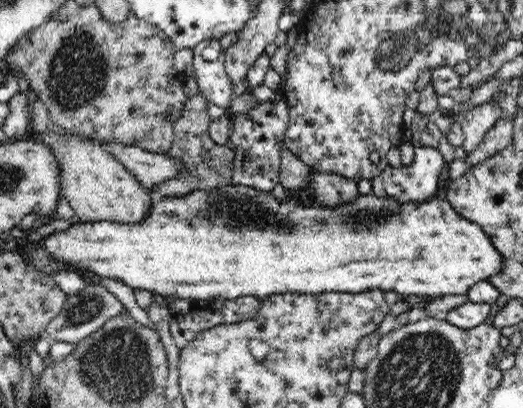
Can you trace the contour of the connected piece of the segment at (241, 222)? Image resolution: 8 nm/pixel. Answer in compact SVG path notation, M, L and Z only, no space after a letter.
M229 185L224 188L210 191L196 191L185 198L165 198L153 203L151 214L145 222L135 226L125 223L97 222L96 224L73 224L67 231L56 231L54 234L43 238L40 242L25 243L19 247L19 253L26 259L26 263L36 267L44 275L52 277L57 271L75 271L95 273L96 280L115 279L123 281L132 290L142 289L149 294L160 295L163 298L179 298L181 300L217 300L238 299L244 296L253 296L262 299L275 293L297 292L302 294L313 294L329 291L359 292L369 291L370 288L380 288L381 291L394 291L400 297L417 295L419 297L429 296L439 298L447 295L466 295L468 291L480 281L488 281L495 277L505 267L505 257L497 251L489 236L485 234L481 225L465 219L445 199L429 199L429 203L397 203L393 199L381 199L375 195L360 195L355 203L340 206L337 209L318 209L317 204L311 204L309 200L299 192L288 193L287 199L278 201L272 193L262 193L253 187Z

